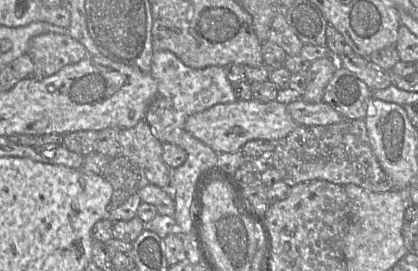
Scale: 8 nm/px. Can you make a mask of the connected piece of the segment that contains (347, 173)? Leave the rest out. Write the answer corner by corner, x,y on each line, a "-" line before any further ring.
365,119
344,120
330,125
297,126
286,137
275,142
271,154
273,167
290,187
318,179
342,186
355,184
372,192
393,190
391,179
372,150

